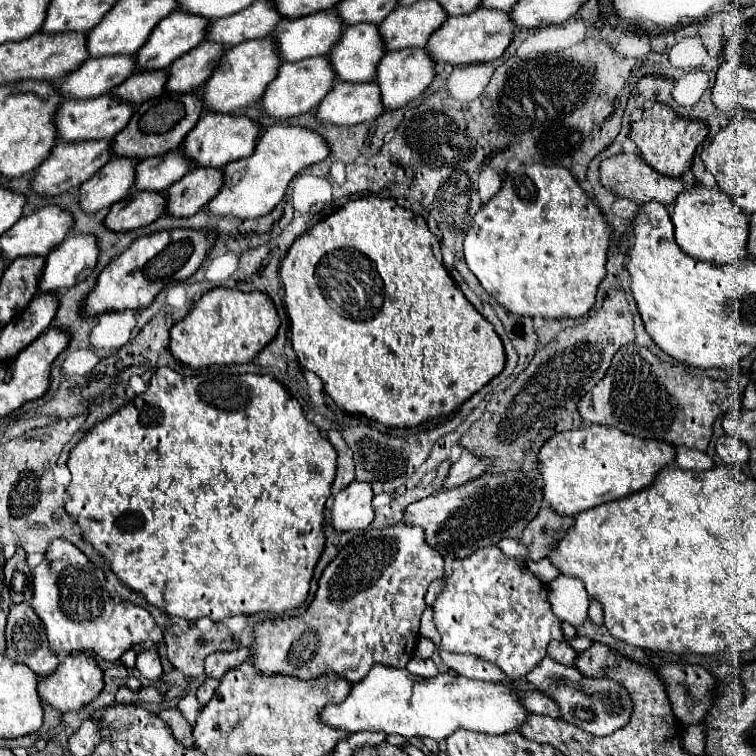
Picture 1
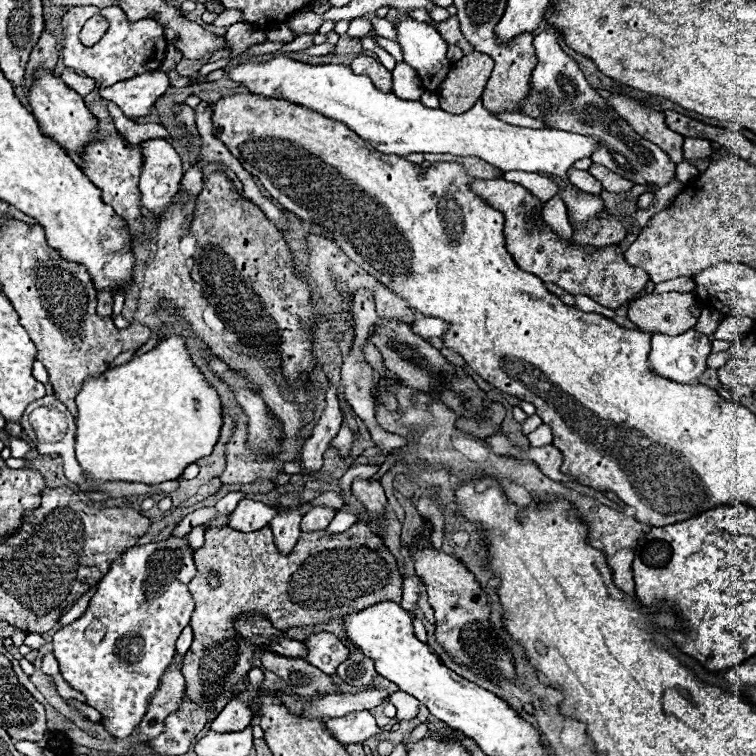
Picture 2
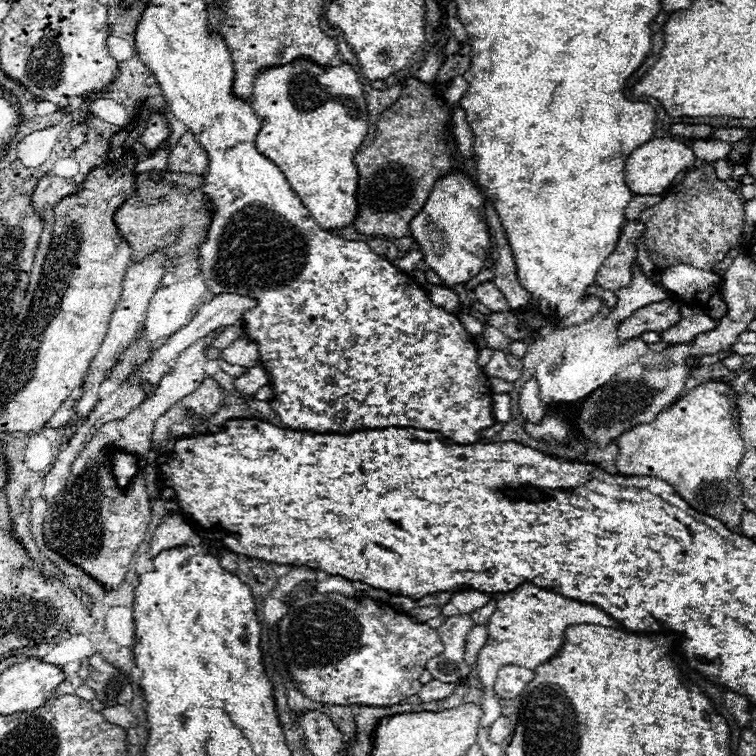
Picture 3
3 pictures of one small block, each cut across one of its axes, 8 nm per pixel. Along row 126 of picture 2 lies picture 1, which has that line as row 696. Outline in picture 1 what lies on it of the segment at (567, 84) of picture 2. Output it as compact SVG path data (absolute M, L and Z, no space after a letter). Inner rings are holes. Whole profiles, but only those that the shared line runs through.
M546 656L528 676L532 686L540 686L540 690L558 702L562 718L594 736L608 736L630 722L632 716L632 698L628 690L614 680L594 680L582 676L576 668L564 666L550 656Z

